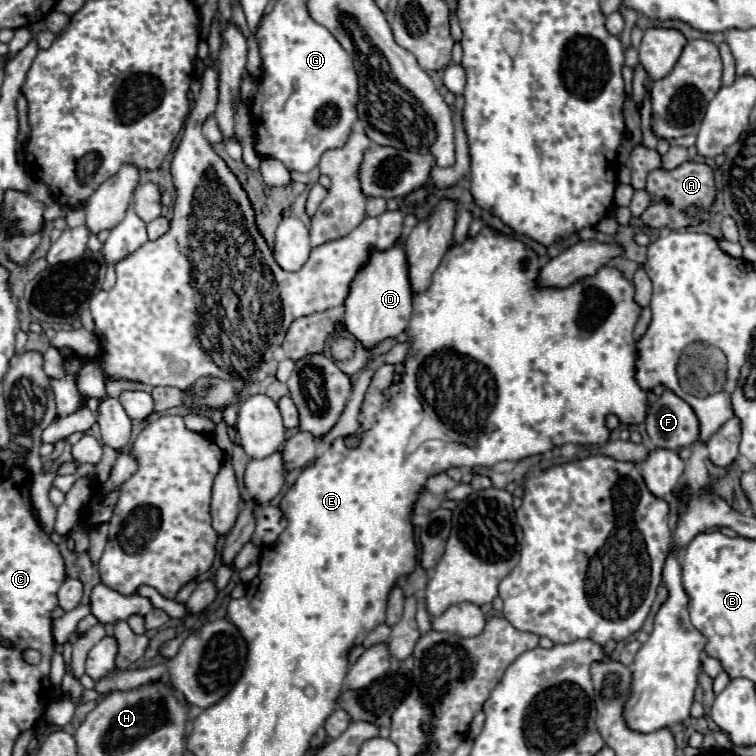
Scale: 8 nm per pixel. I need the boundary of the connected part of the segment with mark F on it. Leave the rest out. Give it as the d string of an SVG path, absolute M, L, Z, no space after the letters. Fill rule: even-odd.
M665 391L649 407L645 425L653 447L659 449L689 447L699 439L699 423L693 409L671 391Z

